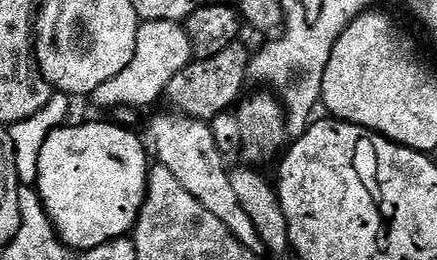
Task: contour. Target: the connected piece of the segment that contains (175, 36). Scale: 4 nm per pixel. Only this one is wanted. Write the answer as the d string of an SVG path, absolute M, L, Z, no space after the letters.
M173 21L140 22L133 61L129 61L129 65L125 65L117 77L105 81L105 85L97 85L97 89L89 96L90 102L95 102L99 107L151 107L166 96L169 81L173 81L173 77L177 77L177 73L184 71L192 61L189 37L182 25Z

